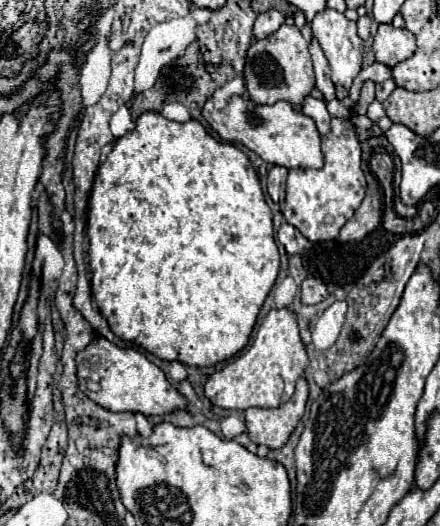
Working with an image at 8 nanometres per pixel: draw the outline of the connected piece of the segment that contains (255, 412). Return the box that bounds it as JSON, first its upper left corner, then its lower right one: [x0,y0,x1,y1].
[246,377,308,449]

